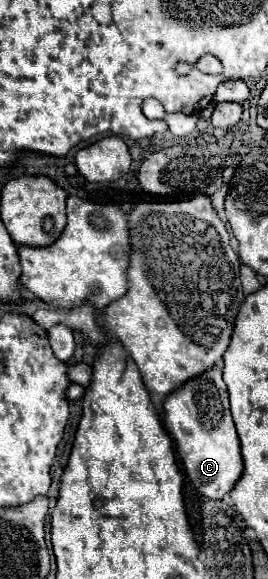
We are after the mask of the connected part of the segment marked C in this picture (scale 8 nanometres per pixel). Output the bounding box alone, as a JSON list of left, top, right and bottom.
[163,368,243,498]

